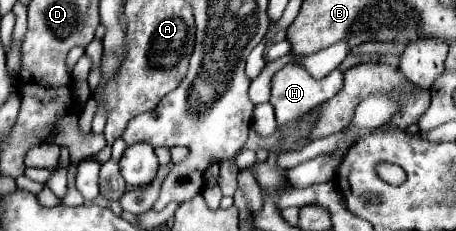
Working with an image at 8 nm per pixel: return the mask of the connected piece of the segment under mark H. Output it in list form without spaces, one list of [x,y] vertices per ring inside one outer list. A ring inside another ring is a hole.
[[[285,65],[275,77],[273,77],[273,93],[271,93],[271,105],[275,107],[277,125],[295,125],[301,117],[305,117],[309,111],[319,107],[323,101],[329,101],[339,89],[343,87],[343,73],[335,69],[329,73],[323,81],[315,81],[305,69],[299,69],[297,65]]]

